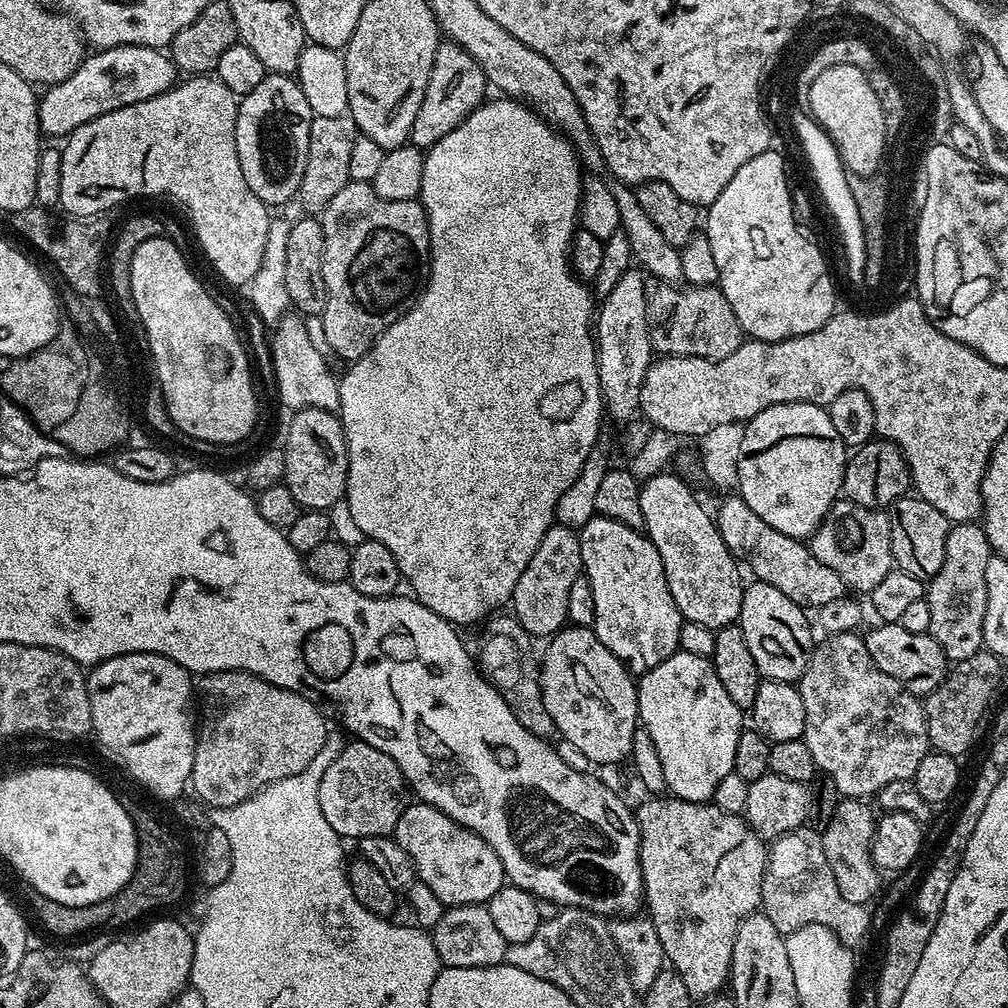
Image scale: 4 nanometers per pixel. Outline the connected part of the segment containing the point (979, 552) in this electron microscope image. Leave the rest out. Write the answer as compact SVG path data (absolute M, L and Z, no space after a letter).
M979 523L952 524L948 530L942 570L926 584L926 599L930 606L930 626L927 633L942 646L950 662L970 658L984 648L982 622L986 618L986 562L994 555Z

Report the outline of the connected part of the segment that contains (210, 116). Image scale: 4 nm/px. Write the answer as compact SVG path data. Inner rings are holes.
M215 74L202 76L188 76L167 88L162 94L154 98L146 98L146 102L134 102L130 106L122 106L118 110L110 110L110 114L102 114L74 130L66 137L62 144L60 157L62 158L62 190L60 191L59 207L69 216L95 216L107 213L108 208L128 200L131 196L173 196L182 207L188 211L188 220L196 231L196 240L204 251L206 259L212 263L212 268L228 284L242 284L248 286L259 272L263 264L263 255L266 249L267 231L272 228L270 222L269 205L263 204L250 190L246 177L242 174L242 162L238 162L238 146L236 145L236 109L238 97Z

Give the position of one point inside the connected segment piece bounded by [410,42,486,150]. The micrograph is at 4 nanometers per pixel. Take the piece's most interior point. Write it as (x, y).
(456, 88)

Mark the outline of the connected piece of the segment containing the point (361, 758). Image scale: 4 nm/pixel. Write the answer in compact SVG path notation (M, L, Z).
M359 742L345 743L344 749L326 766L322 782L318 782L318 806L322 806L322 818L340 837L353 836L360 841L364 836L392 836L410 803L410 789L404 781L402 770L382 750Z

